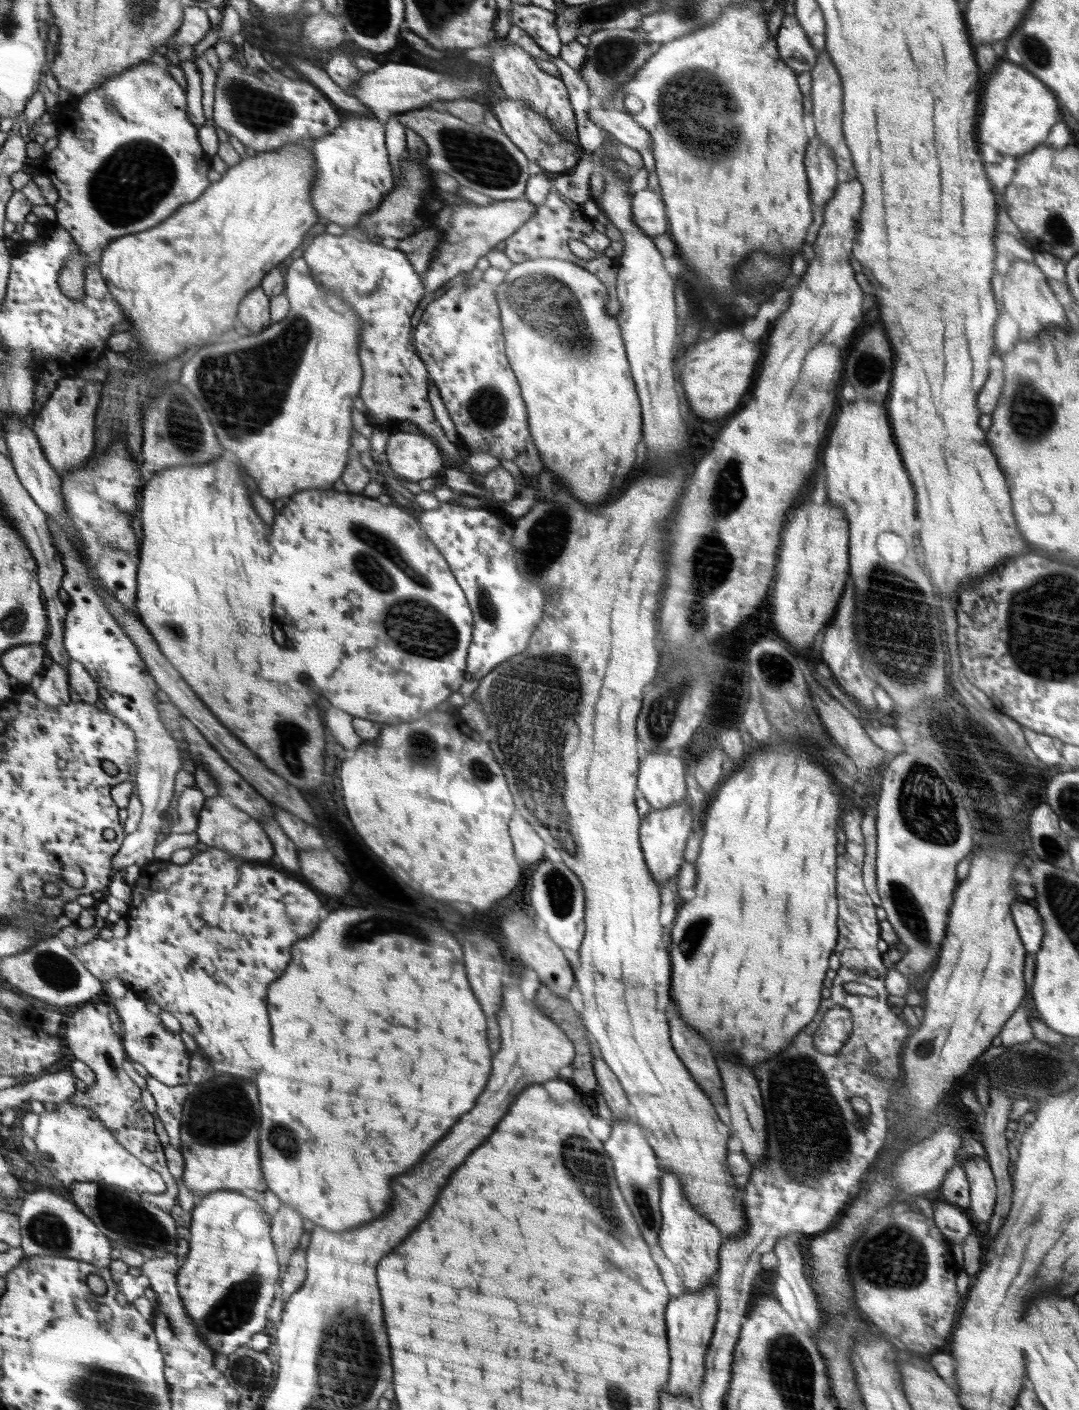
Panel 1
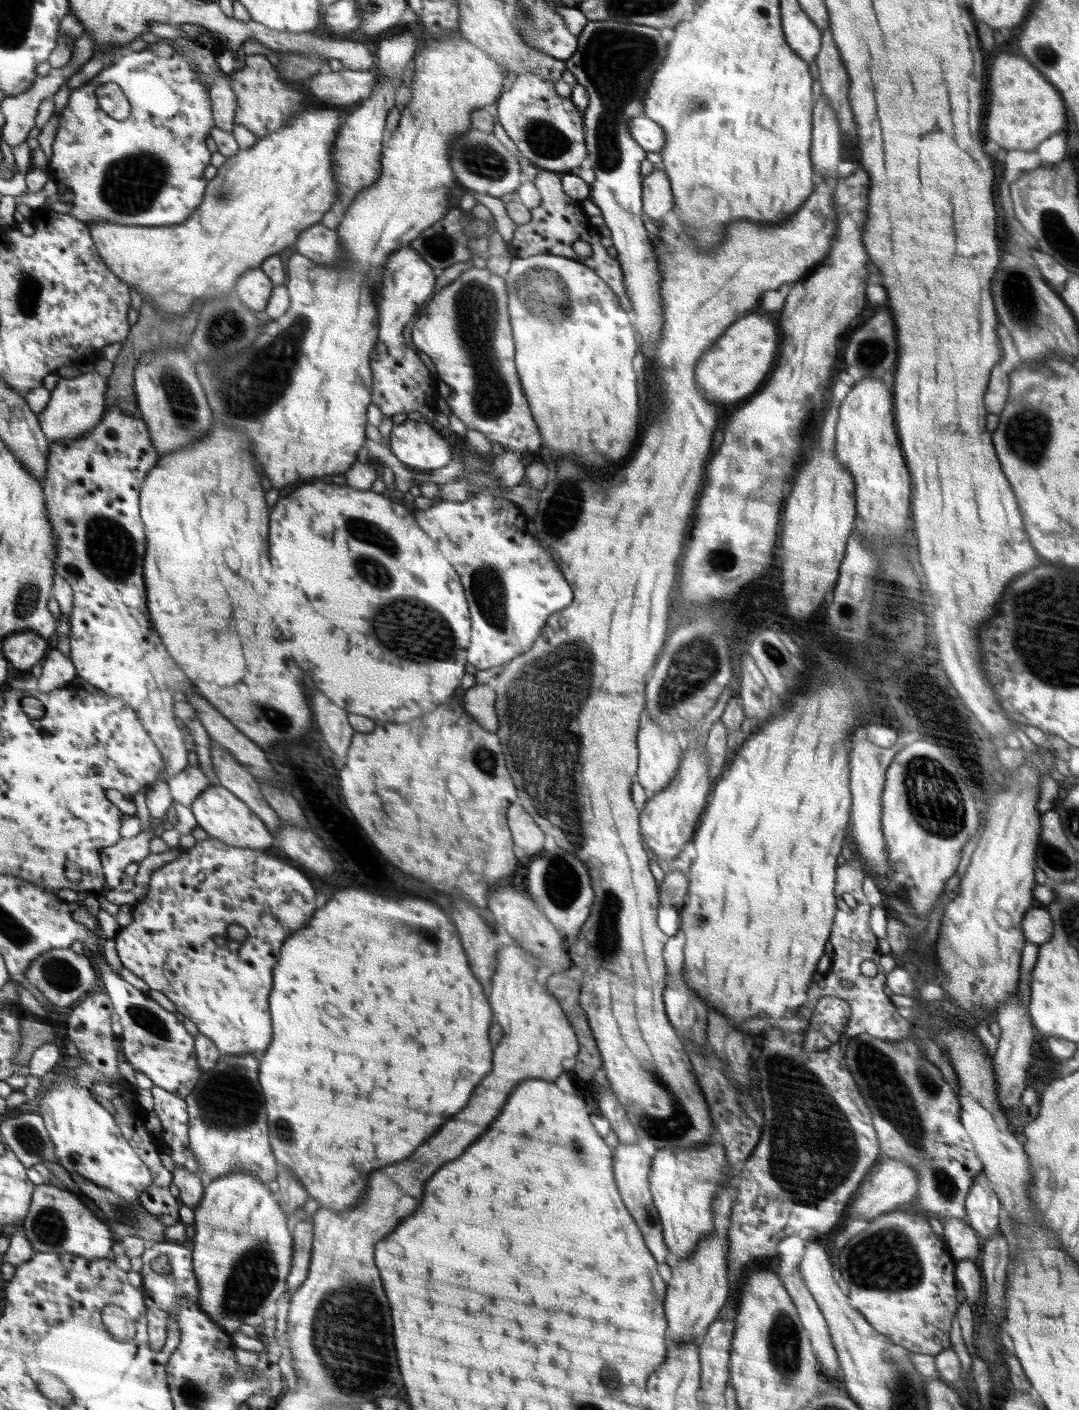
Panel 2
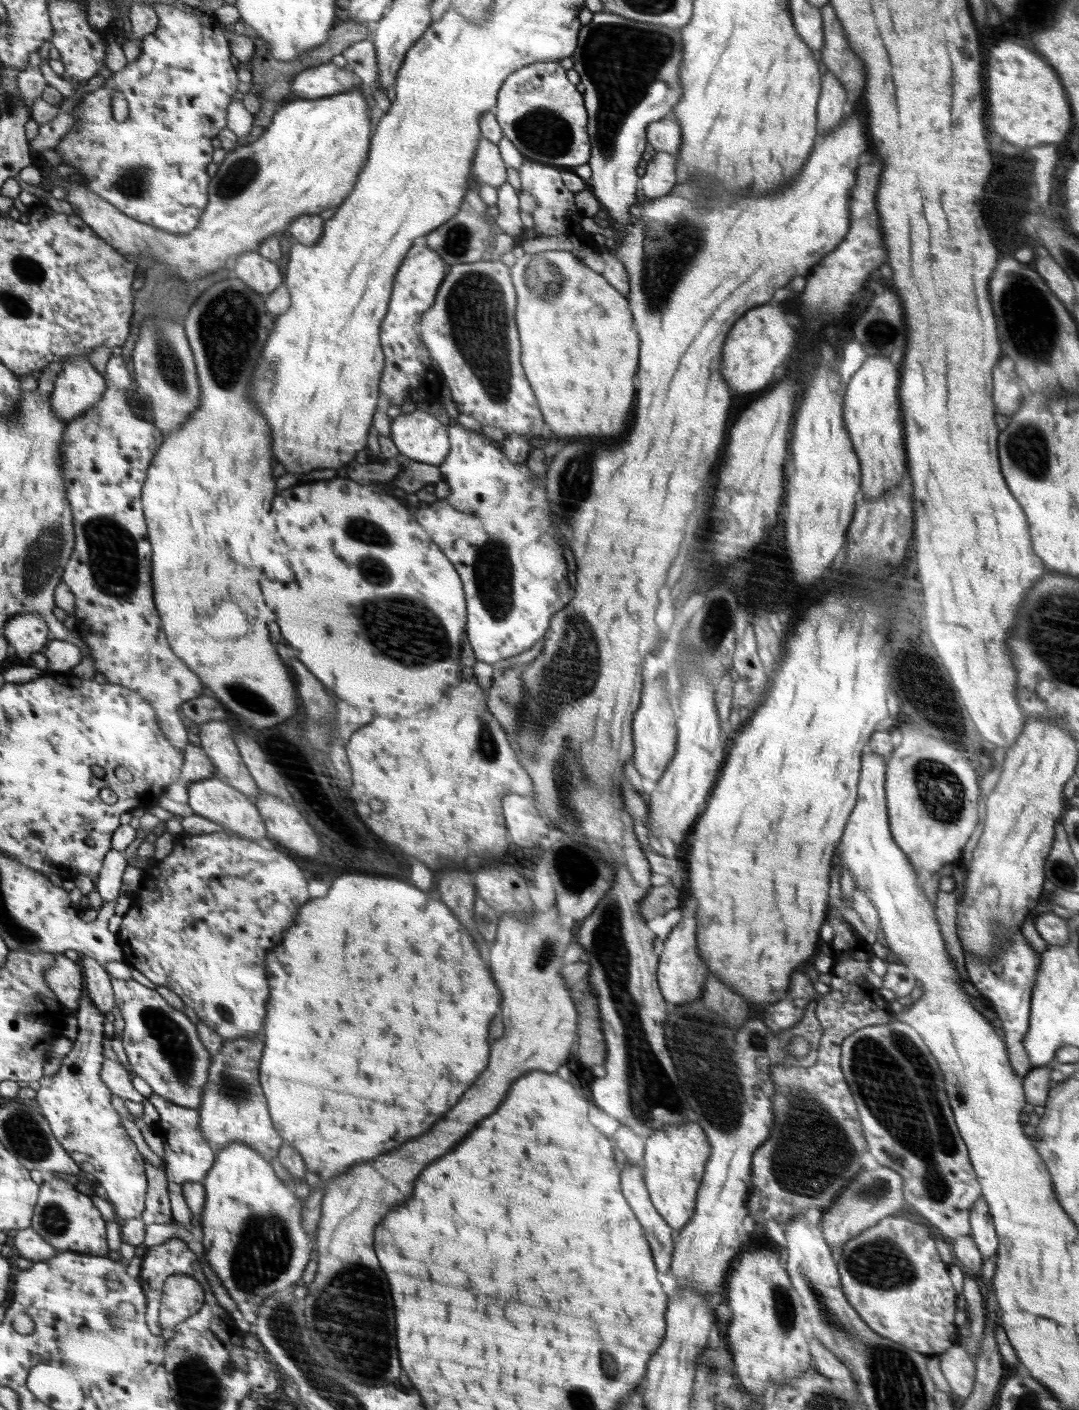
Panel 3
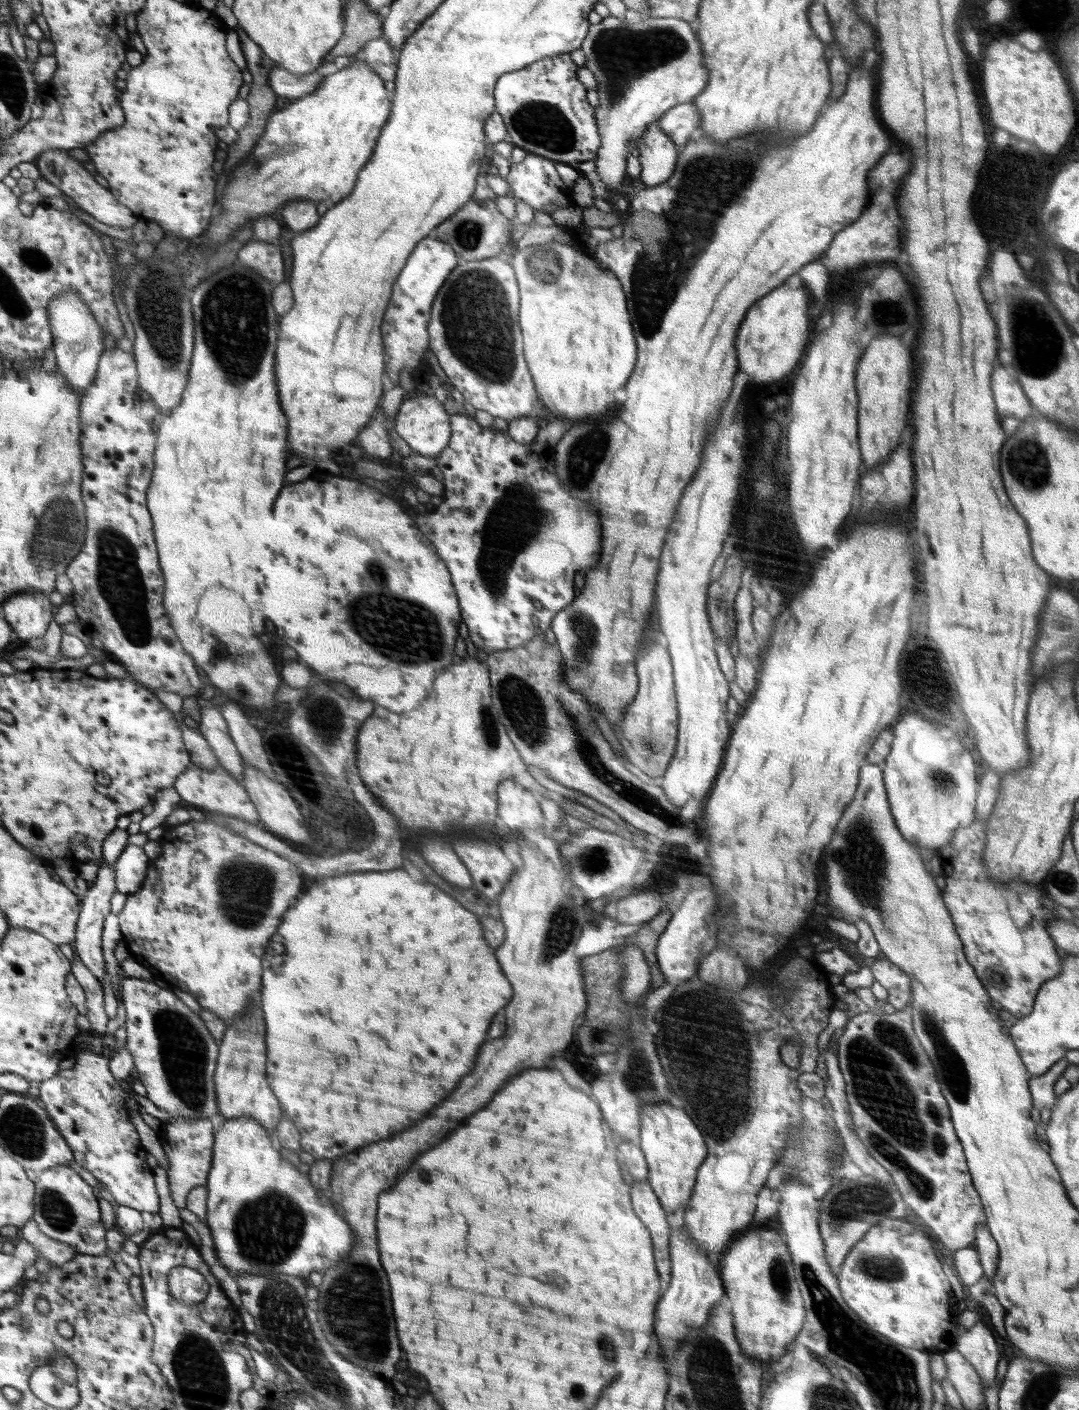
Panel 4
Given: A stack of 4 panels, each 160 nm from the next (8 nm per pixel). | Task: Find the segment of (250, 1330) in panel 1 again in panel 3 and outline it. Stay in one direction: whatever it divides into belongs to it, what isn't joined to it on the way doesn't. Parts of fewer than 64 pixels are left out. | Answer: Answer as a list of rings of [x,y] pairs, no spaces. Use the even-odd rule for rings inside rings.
[[[231,1142],[216,1156],[212,1168],[202,1181],[205,1203],[198,1216],[203,1228],[205,1259],[214,1274],[220,1278],[228,1296],[236,1303],[244,1320],[254,1326],[256,1312],[270,1294],[276,1294],[298,1280],[312,1253],[316,1251],[315,1238],[310,1238],[300,1224],[300,1204],[294,1194],[272,1172],[268,1161],[252,1146]]]

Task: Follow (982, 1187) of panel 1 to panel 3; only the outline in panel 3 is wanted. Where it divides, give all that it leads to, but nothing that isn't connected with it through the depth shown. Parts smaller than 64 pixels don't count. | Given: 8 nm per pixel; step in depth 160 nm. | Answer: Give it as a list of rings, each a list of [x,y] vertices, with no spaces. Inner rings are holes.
[[[982,1196],[969,1210],[969,1225],[971,1226],[970,1236],[975,1240],[983,1260],[994,1256],[997,1252],[998,1237],[990,1216],[990,1209]]]

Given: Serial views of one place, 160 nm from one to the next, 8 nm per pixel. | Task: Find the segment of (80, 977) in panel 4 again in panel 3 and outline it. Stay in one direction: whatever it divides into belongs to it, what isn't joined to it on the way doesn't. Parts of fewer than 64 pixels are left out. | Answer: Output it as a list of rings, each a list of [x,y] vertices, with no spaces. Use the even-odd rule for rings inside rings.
[[[84,989],[76,1013],[78,1035],[73,1042],[73,1047],[64,1056],[62,1065],[55,1075],[42,1077],[38,1081],[40,1088],[35,1098],[42,1108],[42,1116],[48,1121],[60,1146],[74,1159],[79,1170],[95,1181],[99,1191],[112,1203],[117,1220],[138,1218],[145,1210],[147,1191],[148,1176],[145,1174],[144,1160],[140,1152],[136,1150],[136,1144],[130,1140],[126,1130],[120,1126],[120,1116],[110,1106],[110,1089],[100,1075],[105,1060],[102,1055],[102,1040],[107,1037],[104,1035],[104,1024],[108,1019],[93,1005],[93,999],[89,997],[86,989]]]

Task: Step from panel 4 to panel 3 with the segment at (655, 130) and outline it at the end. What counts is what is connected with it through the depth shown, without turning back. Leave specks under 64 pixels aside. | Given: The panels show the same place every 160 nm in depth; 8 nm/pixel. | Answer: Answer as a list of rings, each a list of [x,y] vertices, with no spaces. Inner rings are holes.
[[[656,150],[656,155],[648,162],[646,172],[641,178],[641,198],[654,200],[670,194],[679,180],[676,162],[676,156],[663,150]]]

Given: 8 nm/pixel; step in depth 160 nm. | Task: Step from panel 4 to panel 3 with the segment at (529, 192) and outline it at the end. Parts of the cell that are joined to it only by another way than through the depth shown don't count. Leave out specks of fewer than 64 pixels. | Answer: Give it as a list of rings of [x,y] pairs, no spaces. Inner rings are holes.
[[[524,159],[519,176],[521,191],[529,192],[537,200],[537,209],[531,214],[534,226],[529,229],[523,228],[521,234],[515,238],[518,245],[522,246],[523,252],[537,256],[534,252],[539,254],[545,250],[566,250],[581,259],[586,266],[593,267],[598,274],[604,274],[608,281],[628,299],[630,287],[625,266],[606,250],[604,245],[603,248],[596,248],[599,244],[592,242],[592,234],[586,234],[580,228],[580,220],[584,216],[574,204],[574,192],[565,185],[561,169]],[[524,240],[536,240],[536,242],[527,243]]]

